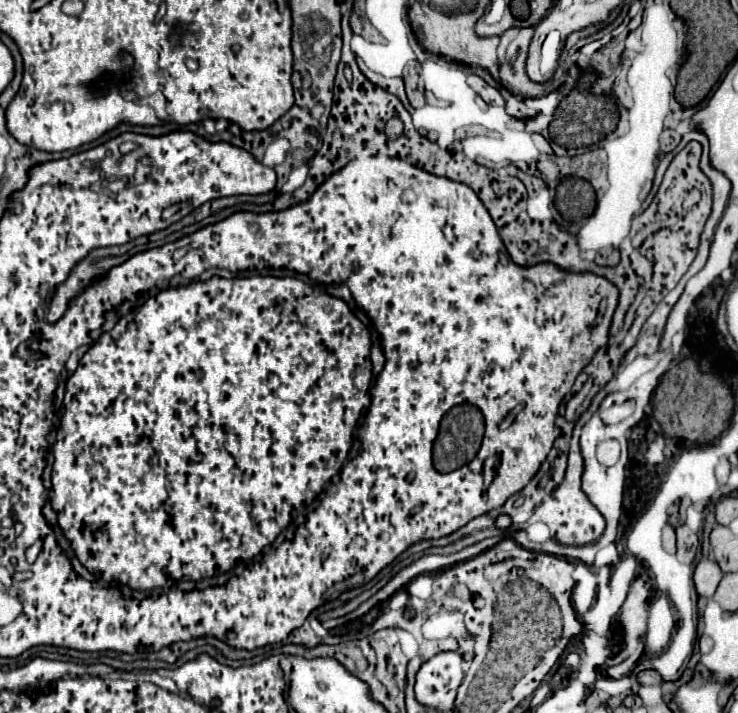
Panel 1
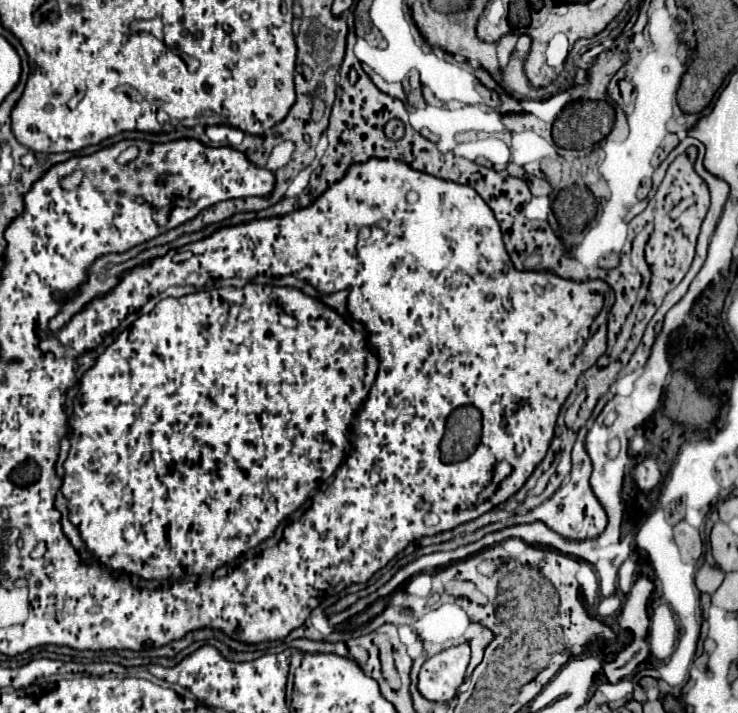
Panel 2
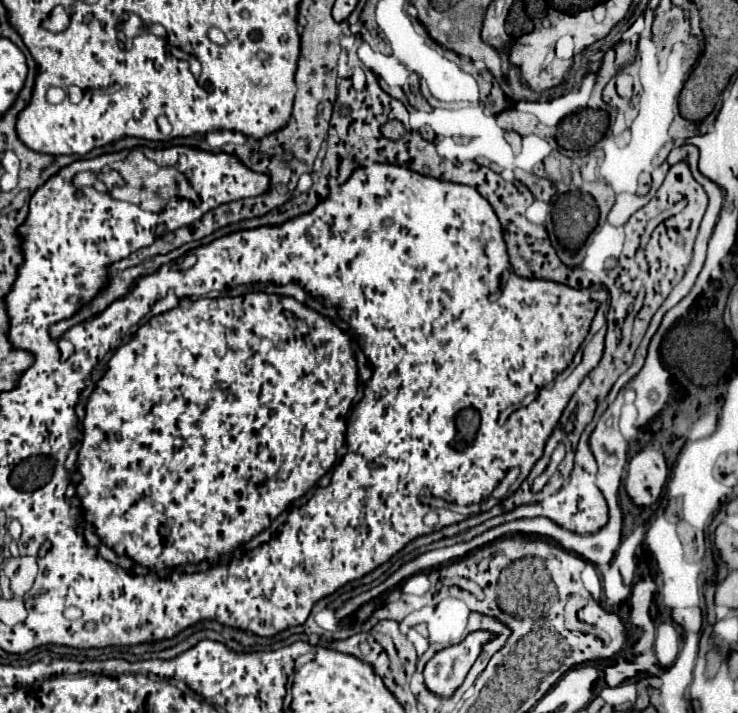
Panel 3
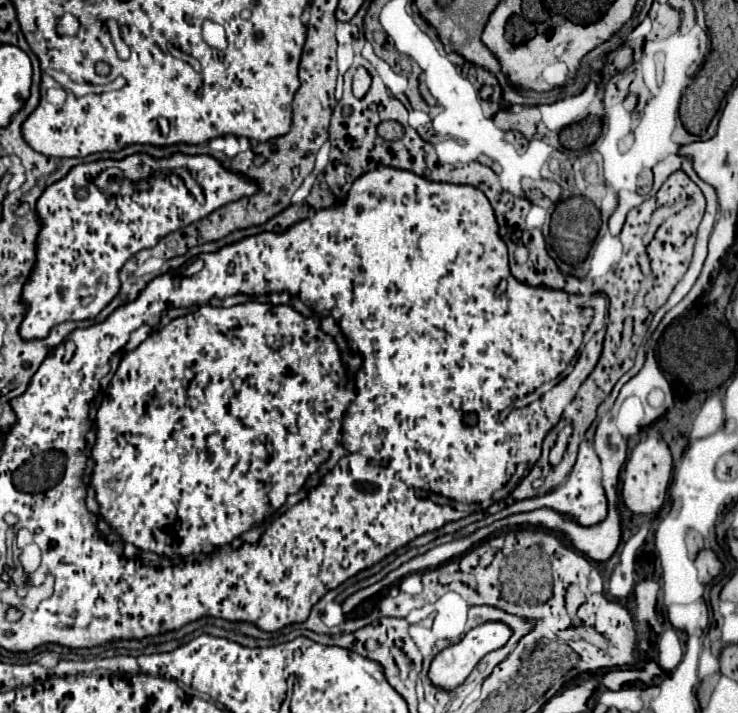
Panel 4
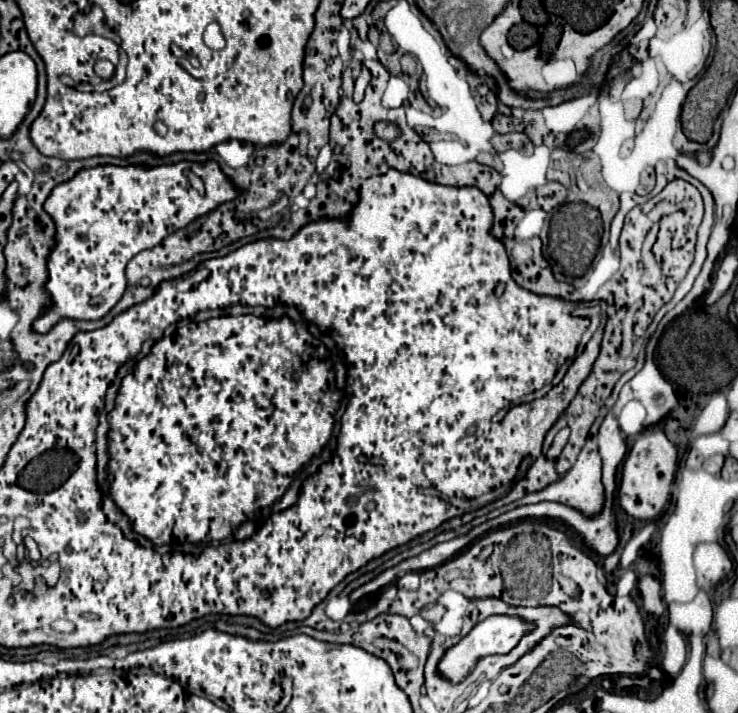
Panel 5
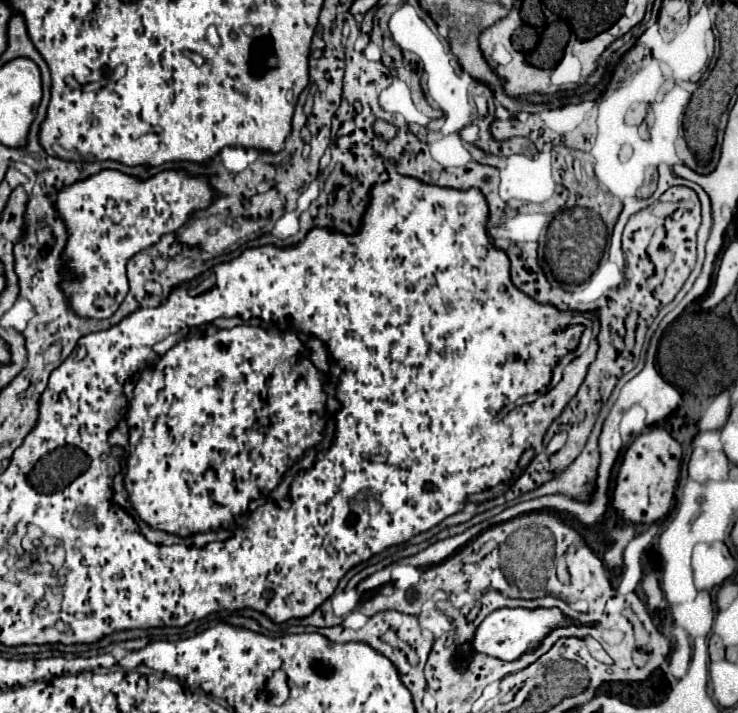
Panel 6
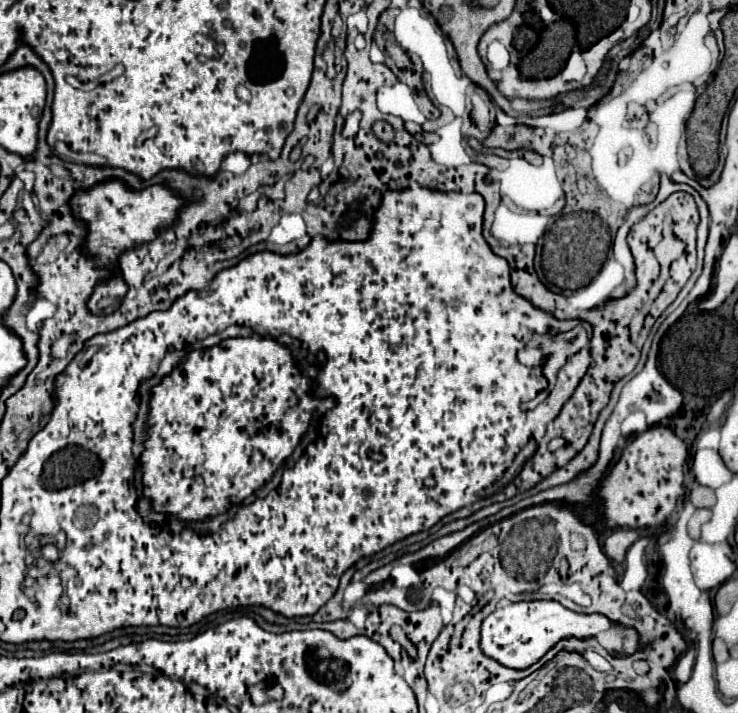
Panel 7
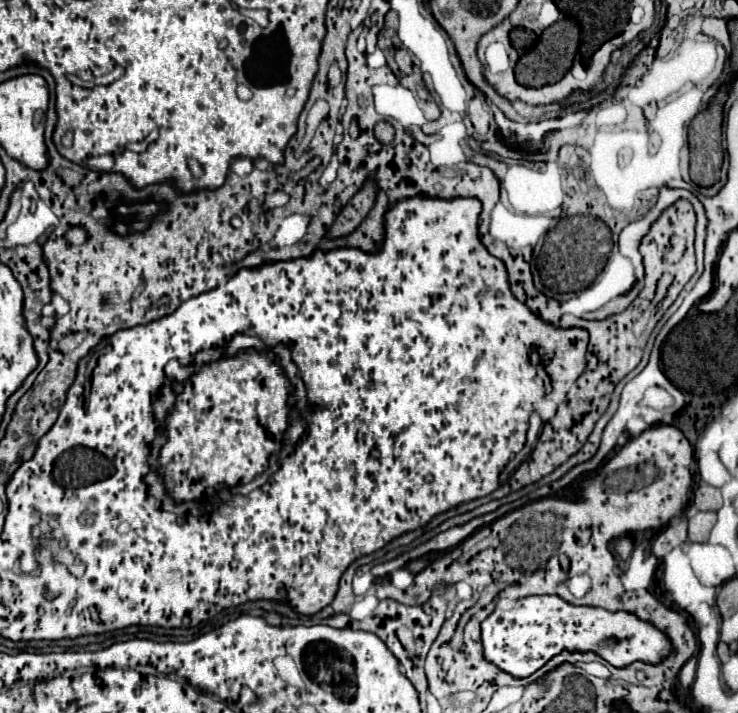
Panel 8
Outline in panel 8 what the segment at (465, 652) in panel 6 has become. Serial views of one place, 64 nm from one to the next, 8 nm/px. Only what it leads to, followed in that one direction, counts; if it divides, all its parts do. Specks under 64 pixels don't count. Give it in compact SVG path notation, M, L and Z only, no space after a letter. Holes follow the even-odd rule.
M528 596L520 598L510 610L496 608L482 622L482 644L486 660L518 678L530 676L564 648L594 650L606 662L618 668L628 666L634 660L656 664L672 650L668 636L664 636L652 624L640 622L632 614L612 614L604 608L572 606L558 596ZM602 640L612 640L614 644L602 646Z

